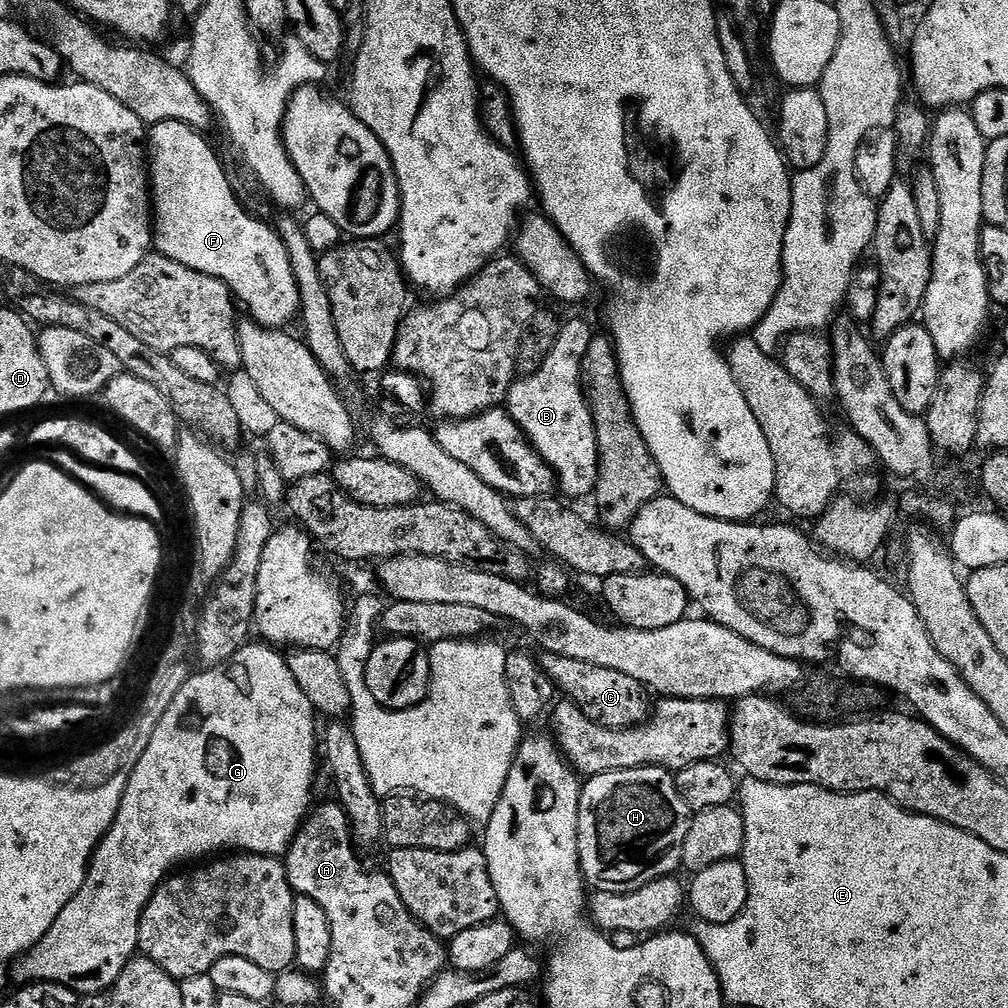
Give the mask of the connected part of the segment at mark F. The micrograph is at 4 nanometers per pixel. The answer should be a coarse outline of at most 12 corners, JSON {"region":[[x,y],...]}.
{"region":[[203,131],[146,132],[154,248],[227,284],[255,324],[300,315],[275,227]]}

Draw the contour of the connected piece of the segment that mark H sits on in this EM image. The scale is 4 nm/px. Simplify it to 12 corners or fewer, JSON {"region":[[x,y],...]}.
{"region":[[667,768],[587,777],[589,889],[673,875],[693,811]]}

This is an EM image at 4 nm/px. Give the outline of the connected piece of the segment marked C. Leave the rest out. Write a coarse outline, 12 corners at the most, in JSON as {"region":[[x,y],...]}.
{"region":[[541,653],[548,680],[603,728],[645,723],[644,685]]}

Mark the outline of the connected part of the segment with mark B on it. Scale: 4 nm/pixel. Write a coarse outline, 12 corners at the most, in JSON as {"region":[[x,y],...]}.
{"region":[[565,319],[508,415],[565,497],[596,491],[598,438],[580,381],[594,329]]}

